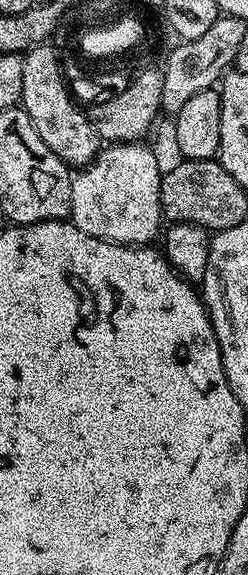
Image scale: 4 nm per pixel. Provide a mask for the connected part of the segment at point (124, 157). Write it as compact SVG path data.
M113 143L74 176L69 217L79 231L113 245L148 246L162 232L161 178L155 155L145 143Z

